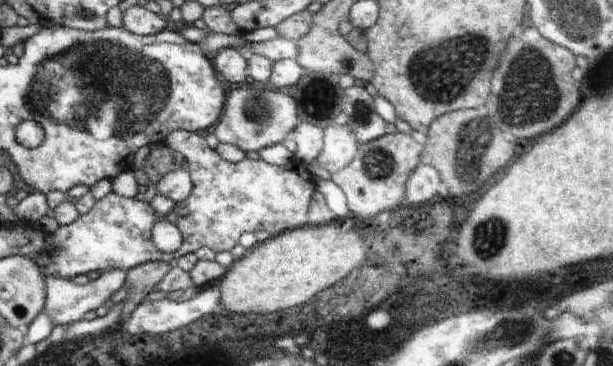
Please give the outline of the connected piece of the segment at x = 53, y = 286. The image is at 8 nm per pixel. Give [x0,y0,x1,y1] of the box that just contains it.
[37,254,127,328]

